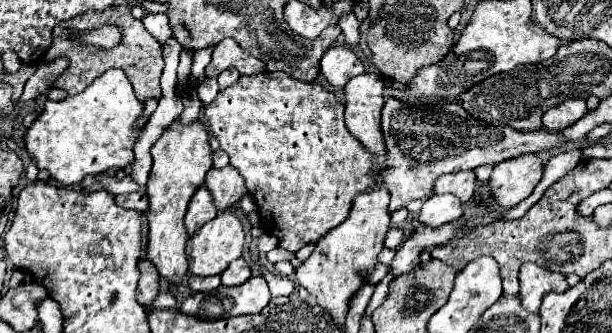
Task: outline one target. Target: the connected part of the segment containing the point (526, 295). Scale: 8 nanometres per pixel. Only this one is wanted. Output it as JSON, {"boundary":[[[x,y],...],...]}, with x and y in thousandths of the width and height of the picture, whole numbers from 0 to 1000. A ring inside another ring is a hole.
{"boundary":[[[871,787],[855,793],[855,805],[848,811],[848,895],[851,913],[864,931],[864,937],[881,937],[884,919],[884,895],[894,877],[923,877],[930,865],[926,841],[920,823],[913,817],[897,817]]]}

